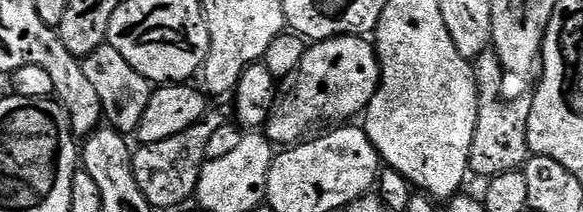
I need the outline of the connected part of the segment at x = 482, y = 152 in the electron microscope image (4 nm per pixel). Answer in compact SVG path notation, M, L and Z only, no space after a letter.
M491 49L481 53L473 63L477 89L477 121L475 137L472 139L471 155L469 156L469 169L483 177L497 177L500 174L507 174L520 170L529 157L529 144L527 143L527 120L530 118L532 96L525 93L525 96L517 101L499 101L503 91L503 79L505 72L497 54Z

